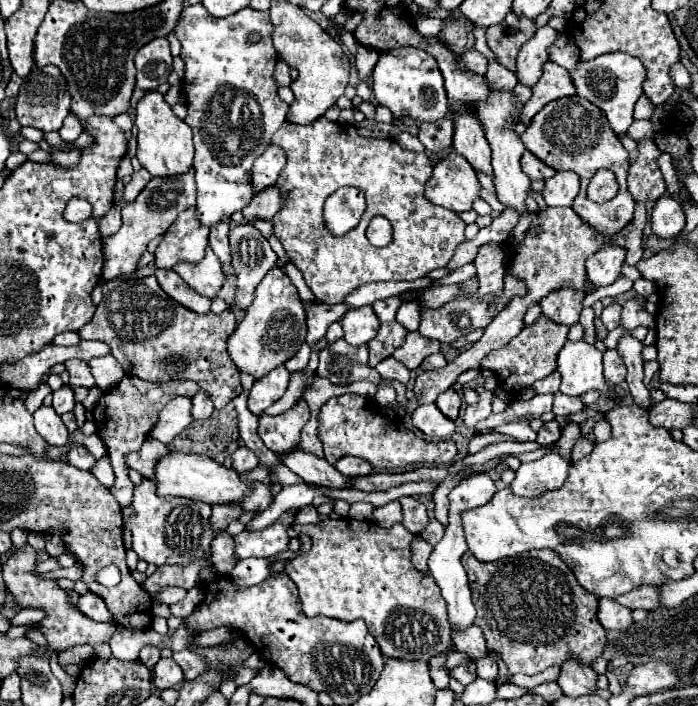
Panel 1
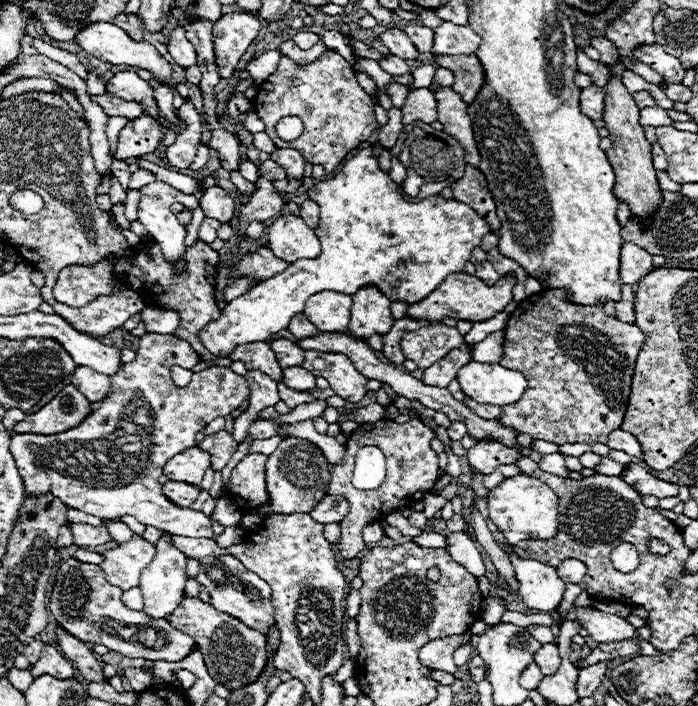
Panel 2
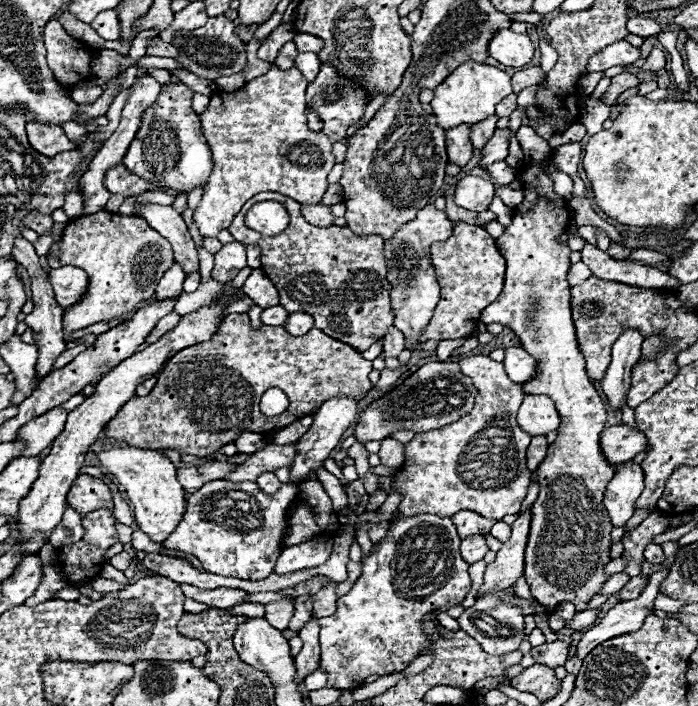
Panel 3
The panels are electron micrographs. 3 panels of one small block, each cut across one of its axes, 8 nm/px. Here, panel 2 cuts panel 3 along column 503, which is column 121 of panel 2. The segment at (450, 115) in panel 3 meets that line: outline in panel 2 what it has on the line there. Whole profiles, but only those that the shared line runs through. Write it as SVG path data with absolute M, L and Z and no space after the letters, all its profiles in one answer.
M124 70L124 72L116 72L108 82L106 82L106 92L114 94L126 102L136 100L138 104L142 104L144 108L144 116L150 116L154 120L162 120L156 100L154 100L154 88L150 86L150 82L142 80L136 72L132 70Z

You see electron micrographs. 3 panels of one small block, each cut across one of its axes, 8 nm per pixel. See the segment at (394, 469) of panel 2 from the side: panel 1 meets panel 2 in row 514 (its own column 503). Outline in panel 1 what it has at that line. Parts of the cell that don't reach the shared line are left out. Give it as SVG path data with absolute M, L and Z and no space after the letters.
M538 316L538 320L532 326L524 326L520 334L508 342L508 346L492 350L488 356L484 356L482 368L494 370L498 384L506 388L512 400L516 400L522 388L532 386L536 380L542 380L556 370L556 354L564 346L566 336L568 336L568 326L562 326L544 316Z

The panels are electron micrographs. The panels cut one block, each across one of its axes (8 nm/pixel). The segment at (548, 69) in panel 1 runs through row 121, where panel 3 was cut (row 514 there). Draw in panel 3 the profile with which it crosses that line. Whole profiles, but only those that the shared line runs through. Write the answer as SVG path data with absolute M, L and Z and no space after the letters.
M530 510L518 516L518 520L512 524L510 540L504 542L496 560L486 566L484 584L480 586L478 596L486 594L486 590L492 588L512 586L524 574L524 546L528 542L528 534L530 534Z

